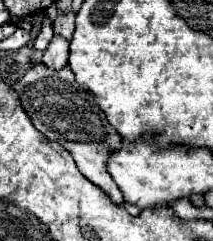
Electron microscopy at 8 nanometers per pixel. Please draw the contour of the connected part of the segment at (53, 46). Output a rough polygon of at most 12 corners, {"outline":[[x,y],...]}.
{"outline":[[54,36],[42,62],[62,70],[68,64],[68,40]]}

